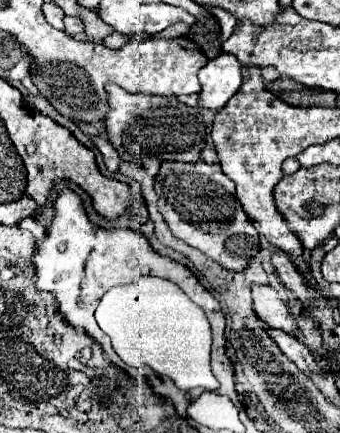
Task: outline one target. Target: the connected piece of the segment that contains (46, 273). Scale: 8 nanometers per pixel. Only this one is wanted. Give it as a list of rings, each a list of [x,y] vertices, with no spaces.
[[[64,189],[56,203],[56,215],[54,221],[46,233],[46,237],[38,243],[36,255],[34,255],[34,265],[36,265],[36,287],[42,291],[52,291],[56,295],[56,301],[60,305],[60,313],[64,319],[78,329],[84,329],[96,343],[102,345],[104,353],[110,357],[114,365],[124,369],[124,363],[120,357],[114,353],[110,339],[106,333],[98,327],[94,319],[94,309],[100,301],[100,297],[114,285],[126,285],[132,283],[138,275],[152,275],[152,277],[162,277],[174,281],[196,305],[200,305],[212,325],[214,333],[214,345],[212,345],[212,363],[230,363],[226,355],[226,339],[224,339],[224,315],[220,311],[220,303],[212,297],[210,291],[206,291],[196,275],[186,269],[184,265],[158,255],[148,239],[132,229],[112,229],[104,231],[92,225],[84,213],[80,197]]]

